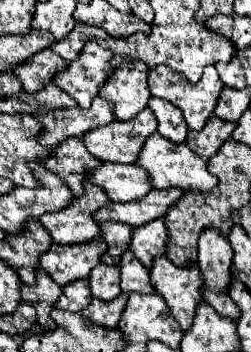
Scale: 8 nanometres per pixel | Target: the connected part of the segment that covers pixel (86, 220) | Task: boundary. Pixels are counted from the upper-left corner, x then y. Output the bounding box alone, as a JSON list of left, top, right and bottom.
[38,181,108,245]

